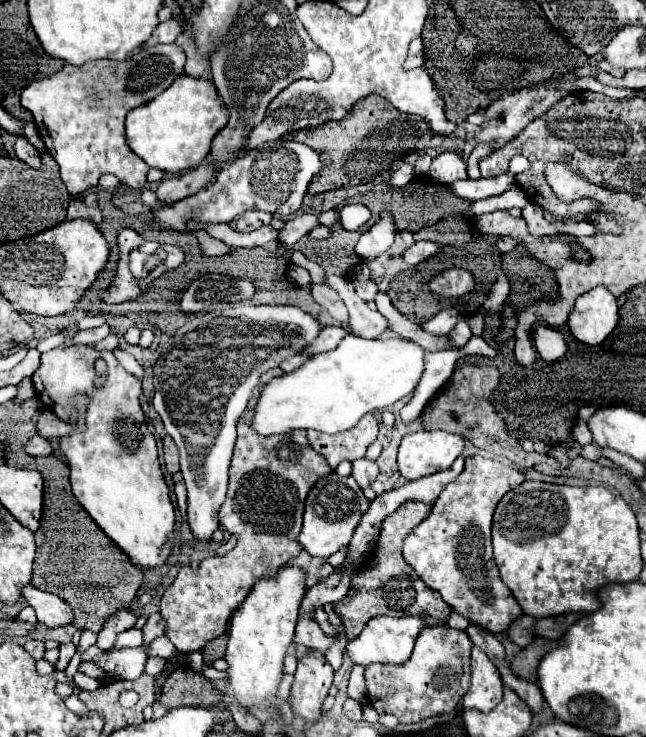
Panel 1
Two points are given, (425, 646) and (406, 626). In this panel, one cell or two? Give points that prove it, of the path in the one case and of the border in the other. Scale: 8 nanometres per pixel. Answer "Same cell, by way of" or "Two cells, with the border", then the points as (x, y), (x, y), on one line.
Two cells, with the border (365, 667), (375, 663), (401, 664), (407, 662), (408, 658), (412, 655), (418, 634), (422, 631), (422, 628), (427, 626)

